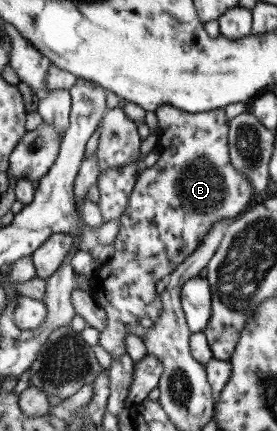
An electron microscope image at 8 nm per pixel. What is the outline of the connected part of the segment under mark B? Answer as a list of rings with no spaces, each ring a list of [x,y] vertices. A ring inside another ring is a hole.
[[[161,106],[157,107],[154,114],[157,119],[156,132],[158,134],[158,141],[156,150],[159,158],[154,166],[143,169],[143,171],[136,176],[133,190],[131,194],[129,194],[126,210],[123,211],[123,214],[119,217],[120,223],[114,240],[115,253],[113,253],[112,258],[109,258],[103,264],[100,263],[99,267],[90,276],[91,287],[89,287],[88,291],[91,294],[91,299],[93,299],[97,305],[100,305],[101,309],[105,310],[105,318],[107,318],[105,319],[105,329],[98,333],[98,344],[110,354],[110,357],[119,357],[126,353],[124,337],[127,333],[131,332],[139,338],[144,337],[146,329],[151,328],[151,324],[155,324],[155,320],[159,318],[162,303],[160,294],[155,292],[155,283],[159,280],[165,281],[165,277],[169,276],[170,272],[179,266],[180,263],[201,244],[201,240],[205,238],[205,234],[207,234],[207,231],[210,231],[215,222],[225,219],[232,220],[242,215],[243,212],[245,212],[245,207],[247,208],[247,205],[249,205],[251,194],[253,194],[249,181],[245,179],[245,176],[239,175],[237,169],[231,165],[228,150],[228,120],[223,112],[223,108],[192,114],[178,110],[173,106]]]

